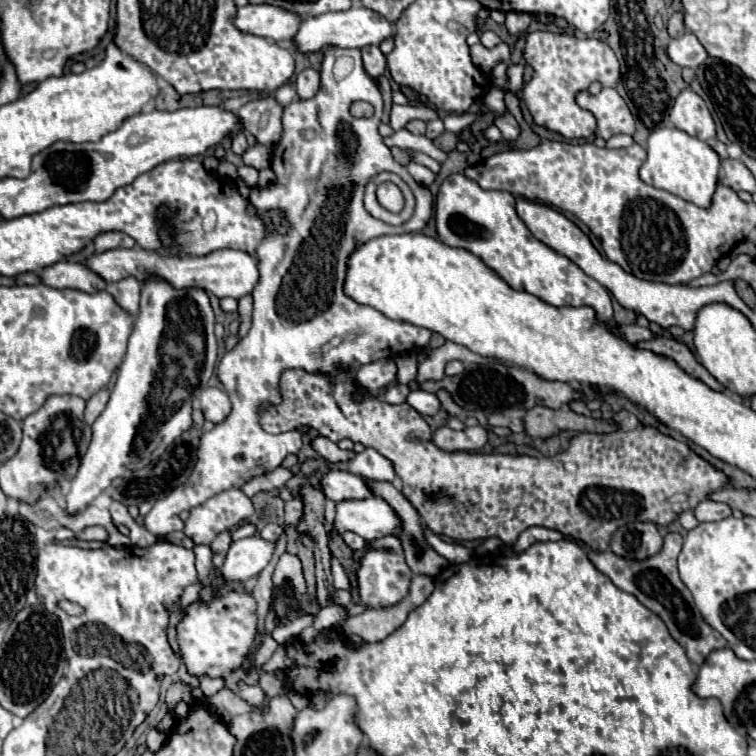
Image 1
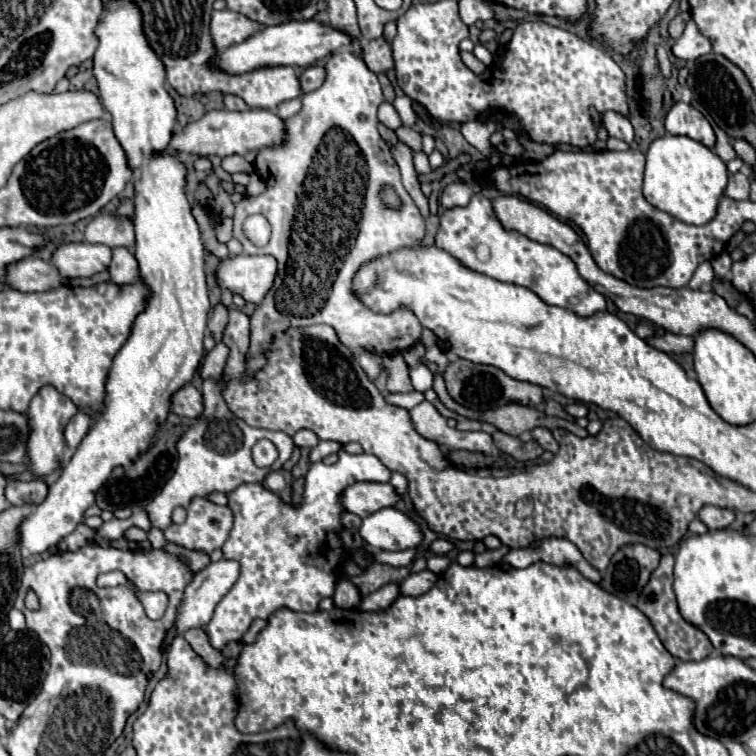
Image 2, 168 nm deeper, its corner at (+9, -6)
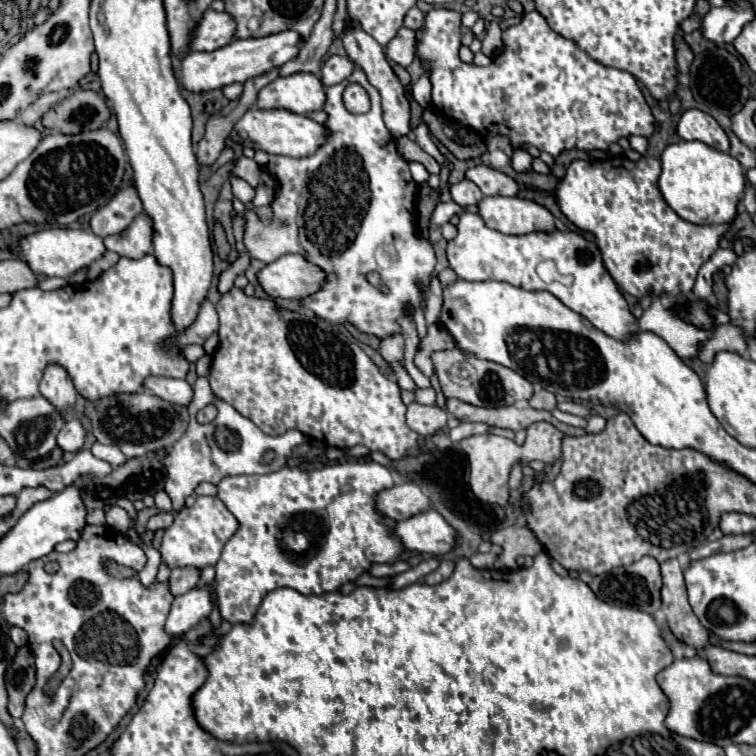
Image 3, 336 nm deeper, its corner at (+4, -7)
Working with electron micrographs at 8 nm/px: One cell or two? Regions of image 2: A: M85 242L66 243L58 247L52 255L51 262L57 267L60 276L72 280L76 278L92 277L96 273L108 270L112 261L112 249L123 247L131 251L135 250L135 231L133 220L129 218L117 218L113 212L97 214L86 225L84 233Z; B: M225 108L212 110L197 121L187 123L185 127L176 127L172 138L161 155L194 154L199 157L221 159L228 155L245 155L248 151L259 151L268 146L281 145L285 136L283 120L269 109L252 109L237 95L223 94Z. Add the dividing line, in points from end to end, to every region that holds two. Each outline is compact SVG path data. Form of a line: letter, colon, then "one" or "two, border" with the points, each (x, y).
A: two, border (85, 242), (106, 244), (111, 249)
B: two, border (225, 107), (227, 110), (250, 109)

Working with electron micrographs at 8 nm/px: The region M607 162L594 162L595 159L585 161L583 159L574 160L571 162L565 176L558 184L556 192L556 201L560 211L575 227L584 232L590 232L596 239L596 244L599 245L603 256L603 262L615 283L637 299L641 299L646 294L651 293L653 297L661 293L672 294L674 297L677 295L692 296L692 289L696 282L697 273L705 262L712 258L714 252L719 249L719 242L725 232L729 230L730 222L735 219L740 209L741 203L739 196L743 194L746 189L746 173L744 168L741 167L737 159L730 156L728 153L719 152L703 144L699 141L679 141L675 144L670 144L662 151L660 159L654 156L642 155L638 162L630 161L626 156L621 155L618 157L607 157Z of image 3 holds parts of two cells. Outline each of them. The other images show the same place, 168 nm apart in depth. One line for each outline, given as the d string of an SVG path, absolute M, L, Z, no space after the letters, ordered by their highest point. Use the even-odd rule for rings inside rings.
M679 141L665 147L660 156L662 172L658 189L681 218L700 225L721 225L735 219L740 209L739 196L746 189L746 173L737 159L699 141Z
M621 155L618 157L607 157L607 162L594 162L595 159L590 161L585 161L583 159L574 160L571 162L565 176L558 184L556 192L556 201L559 203L558 206L560 211L563 212L564 216L570 222L572 222L575 227L579 230L584 230L584 232L590 232L596 239L596 244L599 245L601 253L603 256L603 262L606 266L607 271L611 274L611 277L615 280L615 283L624 290L634 296L637 299L641 299L646 294L651 293L653 297L658 296L661 293L672 294L674 297L677 295L692 296L692 289L696 282L697 273L701 266L705 265L705 262L712 258L714 252L719 249L719 242L725 232L729 230L730 223L721 225L700 225L692 224L692 222L687 222L684 220L667 204L665 198L662 197L661 189L658 189L658 178L662 172L660 159L654 158L654 156L642 155L642 158L638 162L630 161L626 156Z

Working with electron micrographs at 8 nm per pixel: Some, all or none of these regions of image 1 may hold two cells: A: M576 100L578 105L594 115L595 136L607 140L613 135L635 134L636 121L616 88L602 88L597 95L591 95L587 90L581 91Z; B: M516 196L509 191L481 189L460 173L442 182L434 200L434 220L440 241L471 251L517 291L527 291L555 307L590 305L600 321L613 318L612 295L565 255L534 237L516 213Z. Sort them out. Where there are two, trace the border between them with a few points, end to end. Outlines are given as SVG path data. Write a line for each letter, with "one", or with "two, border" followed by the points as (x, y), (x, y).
A: one
B: one

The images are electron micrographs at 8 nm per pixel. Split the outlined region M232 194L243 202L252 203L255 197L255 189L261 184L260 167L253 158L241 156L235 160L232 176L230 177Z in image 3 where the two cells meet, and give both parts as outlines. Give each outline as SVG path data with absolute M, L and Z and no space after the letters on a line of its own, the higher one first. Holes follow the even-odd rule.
M241 156L235 160L232 176L243 178L253 189L256 189L262 182L259 165L257 165L257 162L253 158L248 158L247 156Z
M231 176L231 189L233 190L232 194L243 202L243 204L252 203L255 197L255 189L253 189L246 180L239 178L239 176Z

